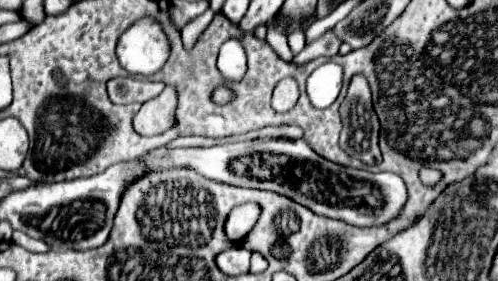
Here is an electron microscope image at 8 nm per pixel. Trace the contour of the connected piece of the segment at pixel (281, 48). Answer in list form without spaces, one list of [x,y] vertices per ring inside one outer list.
[[[272,19],[266,27],[268,27],[268,37],[266,37],[268,45],[274,49],[281,59],[288,62],[292,61],[294,55],[288,45],[287,36],[284,35],[282,23],[276,21],[276,19]]]

